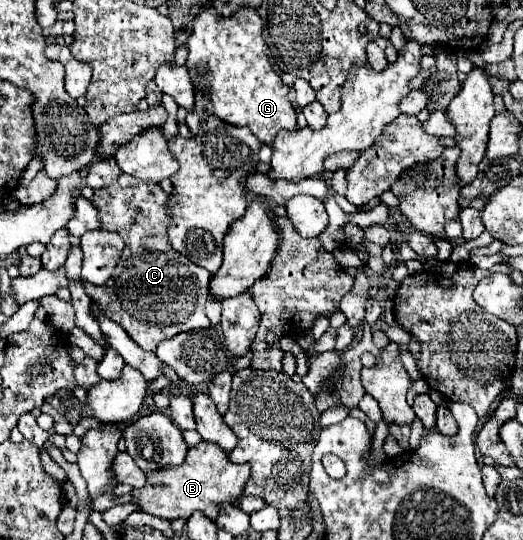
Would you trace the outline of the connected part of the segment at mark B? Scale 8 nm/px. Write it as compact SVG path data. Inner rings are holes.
M200 442L188 450L182 466L170 466L148 474L148 484L140 490L132 490L134 502L148 514L160 516L166 520L190 518L194 512L206 514L210 520L216 520L220 514L220 504L240 506L244 494L246 478L250 476L250 464L234 464L228 460L228 454L210 442Z

